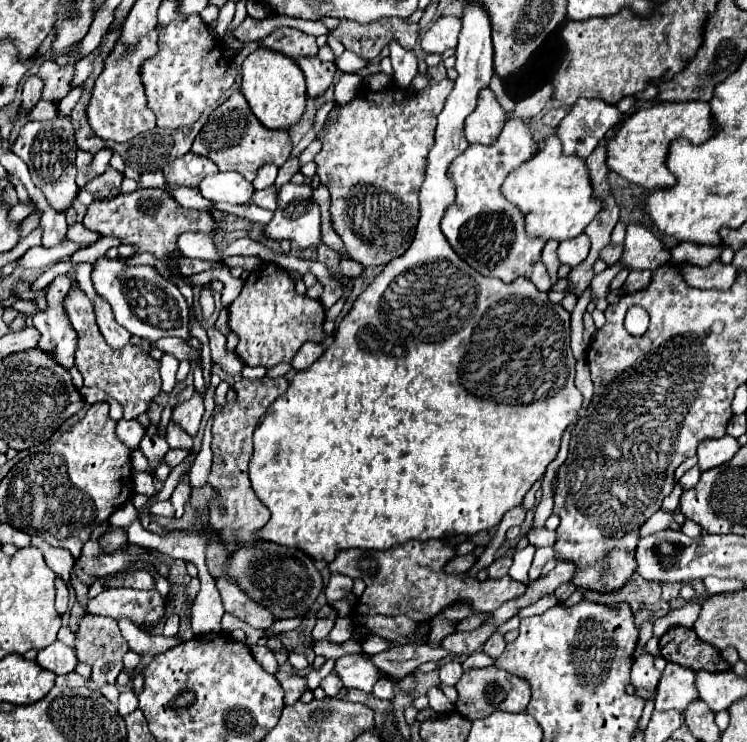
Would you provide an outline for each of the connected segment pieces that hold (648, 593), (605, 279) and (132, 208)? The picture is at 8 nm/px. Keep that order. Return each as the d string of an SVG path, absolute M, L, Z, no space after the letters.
M635 572L635 576L621 590L607 592L606 594L588 590L584 595L583 599L607 604L607 606L615 606L619 602L629 602L633 612L636 612L641 602L651 604L651 602L661 600L661 584L659 582L647 582Z
M617 262L608 266L605 269L606 271L596 274L591 281L590 287L592 289L592 297L596 297L596 308L602 312L604 312L609 305L606 297L610 290L610 283L621 268L623 268L623 264Z
M139 188L131 194L119 194L111 200L95 200L87 208L83 224L85 228L99 232L101 236L115 236L123 244L133 246L135 254L151 252L157 260L167 264L171 270L179 268L171 256L173 254L181 256L177 248L177 238L183 232L201 232L201 234L215 232L215 220L209 212L183 210L165 188L153 188L153 190Z

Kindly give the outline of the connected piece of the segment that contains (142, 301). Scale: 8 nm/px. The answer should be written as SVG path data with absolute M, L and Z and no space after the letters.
M99 258L93 264L93 286L97 294L107 300L113 308L115 320L127 328L133 336L147 338L149 342L155 342L163 336L187 336L187 312L171 312L165 310L165 304L185 304L185 298L181 296L179 288L169 284L153 266L129 266L121 262L119 258L107 260Z

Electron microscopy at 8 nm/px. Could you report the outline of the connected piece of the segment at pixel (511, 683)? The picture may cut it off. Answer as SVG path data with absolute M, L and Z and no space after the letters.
M487 666L487 668L471 670L471 672L463 674L461 680L455 684L455 688L459 692L459 700L455 702L455 708L469 720L485 718L485 716L493 714L495 710L523 712L529 704L529 698L531 698L531 690L529 690L527 682L523 682L521 678L507 674L495 666Z

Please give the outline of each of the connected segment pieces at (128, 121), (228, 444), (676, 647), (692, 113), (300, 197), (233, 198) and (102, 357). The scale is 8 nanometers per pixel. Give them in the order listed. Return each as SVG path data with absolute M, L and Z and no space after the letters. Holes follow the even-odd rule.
M149 32L141 38L139 46L133 52L125 52L125 48L117 42L109 58L105 60L105 70L95 82L93 96L87 108L87 118L91 128L99 138L125 142L141 132L147 132L155 126L155 114L147 106L147 98L143 92L143 84L139 78L139 66L145 58L153 56L157 52L157 32Z
M263 378L263 380L239 380L233 390L251 390L247 394L251 394L253 398L265 398L265 400L257 400L253 402L253 412L251 412L251 402L247 404L237 404L235 408L229 408L225 412L221 412L219 416L215 416L213 420L213 440L211 440L211 450L213 450L213 466L211 466L211 476L209 476L209 484L219 490L219 498L213 500L211 506L211 526L221 530L221 538L229 540L231 534L237 530L241 544L251 546L255 544L259 538L255 536L255 532L267 524L269 520L269 508L259 500L259 496L253 492L251 482L249 482L249 460L253 454L252 436L255 426L259 424L259 420L263 418L263 414L267 412L267 408L273 404L275 398L283 396L289 388L289 382L285 378Z
M675 626L667 634L659 638L661 654L667 662L681 664L691 670L707 670L707 672L723 672L731 668L719 654L717 648L701 642L693 628Z
M657 102L649 108L637 110L619 124L613 138L607 140L607 166L621 178L639 184L643 188L673 186L675 176L665 166L665 156L671 140L707 140L711 136L711 114L707 102Z
M293 182L285 184L279 192L279 206L275 216L263 232L273 240L291 240L299 248L321 244L321 214L319 204L311 196L311 188L297 186ZM289 204L295 204L293 212L299 214L287 214L285 208Z
M217 172L213 176L207 176L199 184L199 192L213 202L247 204L255 188L251 182L243 180L243 176L239 176L237 172Z
M77 288L71 290L65 298L65 310L67 316L79 336L77 342L77 368L83 374L85 386L97 386L101 388L107 396L117 400L123 406L123 418L131 420L137 418L139 414L147 412L151 400L161 392L161 376L159 376L159 366L151 356L145 356L137 346L127 344L121 350L113 350L105 344L99 326L95 322L95 312L89 302L89 298Z

